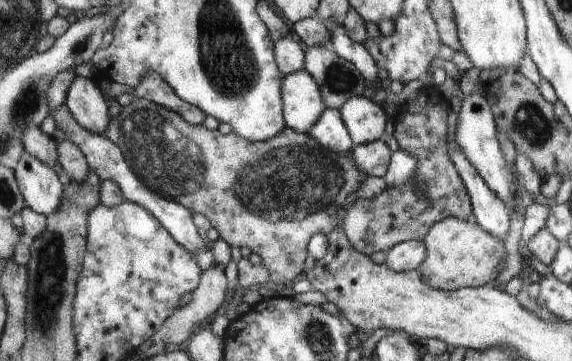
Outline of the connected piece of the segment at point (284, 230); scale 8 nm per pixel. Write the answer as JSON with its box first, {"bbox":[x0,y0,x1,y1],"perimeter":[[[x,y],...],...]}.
{"bbox":[116,98,367,288],"perimeter":[[[135,98],[129,106],[123,107],[117,122],[119,123],[119,140],[117,140],[116,145],[124,154],[129,165],[133,167],[137,177],[141,178],[149,189],[168,200],[177,201],[178,204],[189,209],[192,214],[203,214],[210,221],[210,226],[219,233],[219,239],[222,239],[230,248],[236,247],[239,250],[249,248],[251,253],[258,254],[263,259],[262,265],[269,271],[270,284],[276,288],[292,285],[293,280],[297,280],[297,276],[303,273],[304,263],[308,257],[308,243],[311,238],[317,234],[327,236],[339,226],[338,219],[342,217],[342,211],[355,197],[356,192],[360,190],[367,177],[361,168],[355,165],[352,152],[351,154],[337,153],[329,148],[324,148],[308,133],[299,133],[290,127],[283,128],[283,131],[279,132],[273,139],[249,141],[233,134],[233,132],[223,135],[218,130],[208,130],[204,125],[189,125],[178,113],[139,98]]]}

